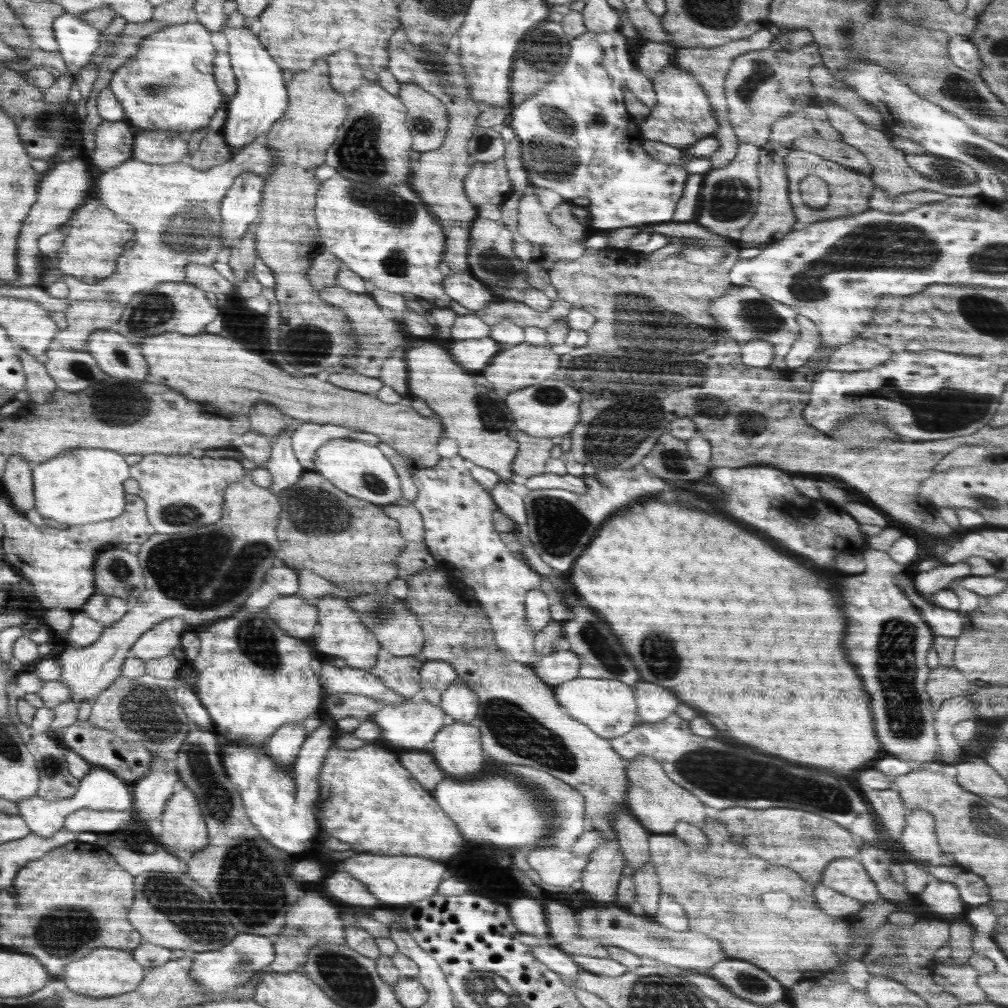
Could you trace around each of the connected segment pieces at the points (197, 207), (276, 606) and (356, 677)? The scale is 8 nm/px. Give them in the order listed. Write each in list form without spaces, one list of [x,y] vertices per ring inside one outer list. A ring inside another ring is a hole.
[[[254,140],[252,144],[240,149],[231,160],[209,168],[206,172],[194,170],[188,164],[188,162],[186,164],[178,162],[178,164],[155,165],[130,158],[120,166],[115,166],[108,171],[103,171],[100,176],[96,176],[94,196],[120,220],[124,220],[135,228],[136,242],[134,242],[132,250],[126,250],[126,254],[122,254],[122,258],[118,258],[116,272],[99,281],[100,286],[98,284],[90,286],[78,278],[66,276],[68,286],[65,293],[70,301],[102,299],[103,301],[116,301],[125,306],[132,300],[136,292],[143,293],[145,290],[154,289],[155,286],[165,282],[184,281],[187,264],[212,266],[218,260],[220,252],[224,252],[224,247],[221,245],[223,220],[219,210],[230,184],[244,171],[266,177],[271,172],[271,168],[277,164],[277,160],[273,157],[271,148],[267,147],[264,141]]]
[[[280,595],[268,604],[264,614],[294,638],[313,637],[317,631],[317,608],[297,595]]]
[[[333,661],[316,662],[315,669],[327,695],[338,692],[359,694],[383,702],[384,705],[399,705],[408,701],[408,698],[388,688],[367,670],[355,669],[350,665],[338,668]]]

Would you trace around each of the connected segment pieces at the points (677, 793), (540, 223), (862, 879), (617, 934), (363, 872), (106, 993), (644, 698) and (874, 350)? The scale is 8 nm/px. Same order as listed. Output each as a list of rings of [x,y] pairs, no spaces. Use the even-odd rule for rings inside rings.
[[[638,756],[626,762],[625,771],[629,782],[627,804],[630,813],[654,835],[674,835],[678,822],[688,822],[698,828],[706,822],[706,806],[688,790],[668,778],[662,765],[652,757]]]
[[[524,196],[520,198],[518,206],[518,230],[520,234],[530,240],[532,244],[540,246],[540,250],[534,250],[534,258],[566,258],[576,260],[584,254],[582,242],[572,242],[570,238],[564,238],[556,226],[548,220],[548,214],[542,210],[536,196]],[[550,252],[550,256],[546,256]]]
[[[835,858],[824,868],[821,884],[861,902],[863,908],[872,905],[881,894],[859,860]]]
[[[609,905],[601,909],[586,908],[586,910],[577,913],[577,925],[580,937],[592,939],[594,944],[602,946],[602,948],[622,948],[622,950],[628,950],[628,952],[640,956],[640,958],[686,968],[686,970],[706,972],[716,962],[722,962],[726,958],[720,944],[712,938],[706,938],[704,934],[690,932],[690,930],[688,932],[668,930],[655,920],[648,919],[646,916],[633,915],[620,906]]]
[[[360,854],[352,856],[344,862],[338,864],[338,872],[346,870],[354,876],[354,880],[366,884],[366,888],[377,898],[378,901],[384,902],[384,905],[401,910],[411,905],[413,902],[422,900],[428,896],[437,893],[437,888],[446,877],[446,866],[438,864],[433,860],[408,855],[380,855]]]
[[[100,948],[88,954],[87,957],[68,964],[63,970],[62,976],[59,977],[67,983],[70,990],[76,991],[78,994],[102,998],[130,993],[131,990],[138,988],[146,977],[145,970],[129,952],[122,952],[122,950],[114,948]]]
[[[638,682],[632,685],[632,688],[636,695],[639,723],[662,722],[674,713],[678,706],[678,700],[670,690],[660,688],[652,682]]]
[[[854,340],[850,344],[840,346],[836,354],[832,354],[828,369],[841,372],[858,372],[858,370],[870,370],[878,364],[884,364],[892,350],[888,346],[880,346],[874,340]]]

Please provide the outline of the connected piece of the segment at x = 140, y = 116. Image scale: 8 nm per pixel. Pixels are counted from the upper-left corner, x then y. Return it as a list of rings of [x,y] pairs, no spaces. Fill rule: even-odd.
[[[190,20],[178,26],[163,28],[160,32],[144,37],[146,40],[142,40],[140,45],[138,43],[137,53],[114,71],[107,86],[114,91],[120,106],[123,106],[127,122],[146,132],[164,132],[171,135],[192,133],[208,127],[210,119],[225,101],[212,72],[215,49],[210,41],[211,34],[203,24]]]

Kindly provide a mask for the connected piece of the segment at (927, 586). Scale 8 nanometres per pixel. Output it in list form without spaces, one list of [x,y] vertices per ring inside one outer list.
[[[941,564],[930,568],[928,571],[921,571],[922,574],[916,574],[914,578],[914,586],[918,590],[918,594],[926,600],[932,598],[932,594],[946,588],[948,582],[952,578],[958,578],[958,576],[968,577],[970,576],[971,568],[968,564]]]

